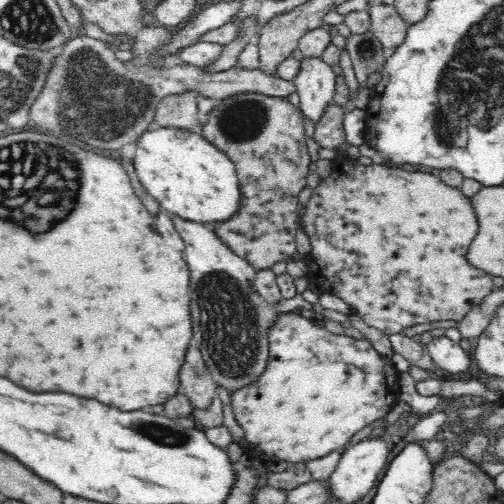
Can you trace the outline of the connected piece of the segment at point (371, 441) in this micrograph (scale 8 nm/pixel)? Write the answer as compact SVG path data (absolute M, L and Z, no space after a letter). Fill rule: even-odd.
M370 433L360 442L356 442L352 448L344 451L328 480L333 498L342 499L346 503L355 503L374 488L374 484L380 478L382 467L386 466L386 456L390 450L387 446L388 440L389 437L374 436Z

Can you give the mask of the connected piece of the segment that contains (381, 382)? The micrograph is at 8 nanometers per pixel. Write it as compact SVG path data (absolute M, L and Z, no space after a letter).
M296 312L277 314L266 335L268 364L250 384L230 390L230 406L236 424L244 432L248 452L262 458L278 458L289 464L324 458L342 448L364 426L383 418L399 396L397 370L372 346L369 339L334 334L321 323Z

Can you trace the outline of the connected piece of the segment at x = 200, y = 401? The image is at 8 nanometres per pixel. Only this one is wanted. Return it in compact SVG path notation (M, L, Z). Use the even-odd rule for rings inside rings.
M188 344L180 366L180 390L190 399L193 407L205 407L217 393L217 384L202 351L192 344Z

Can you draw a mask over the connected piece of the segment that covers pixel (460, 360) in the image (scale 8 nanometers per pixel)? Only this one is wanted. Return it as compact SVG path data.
M446 335L433 337L425 348L435 366L450 374L466 372L472 364L471 353L465 352L460 343L454 342Z

